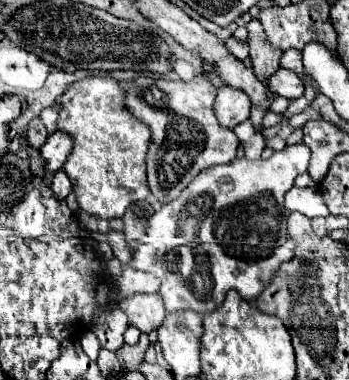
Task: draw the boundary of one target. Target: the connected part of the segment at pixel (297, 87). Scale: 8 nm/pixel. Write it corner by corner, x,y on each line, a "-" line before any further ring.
278,69
272,77
270,77
270,89
286,99
298,99
304,95
304,83
302,79
288,71
288,69

